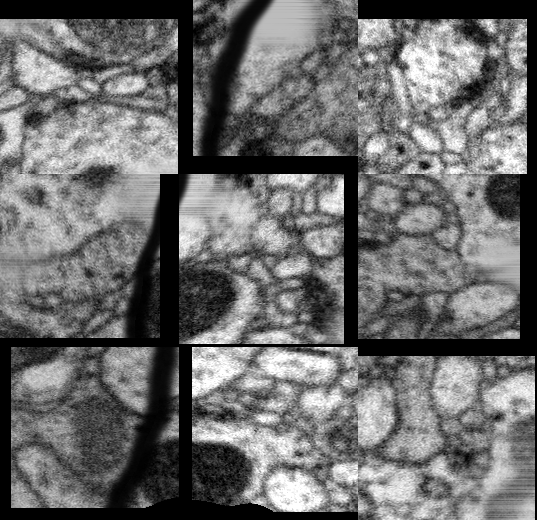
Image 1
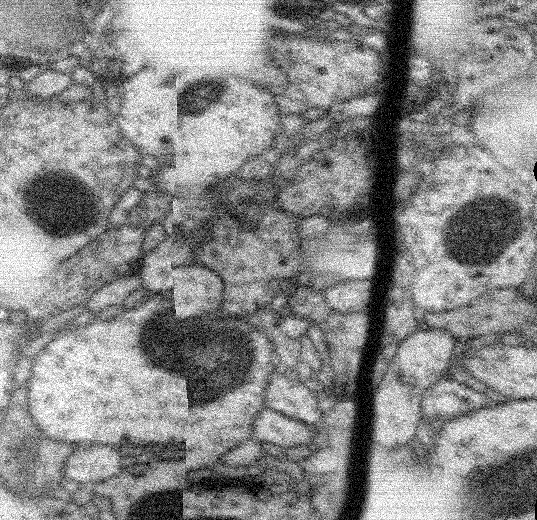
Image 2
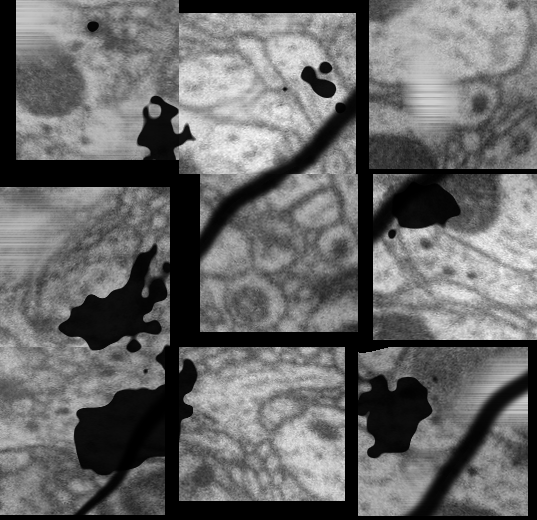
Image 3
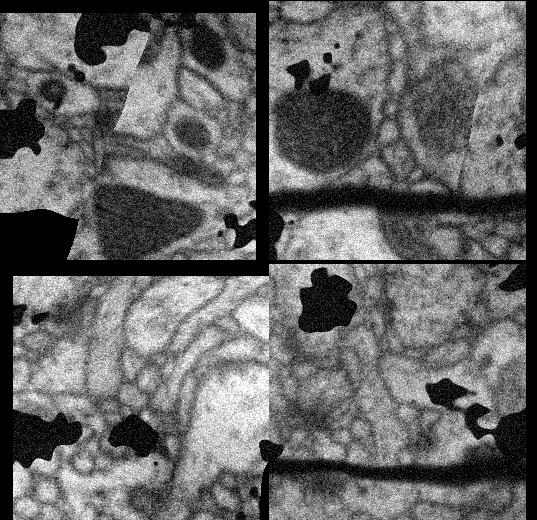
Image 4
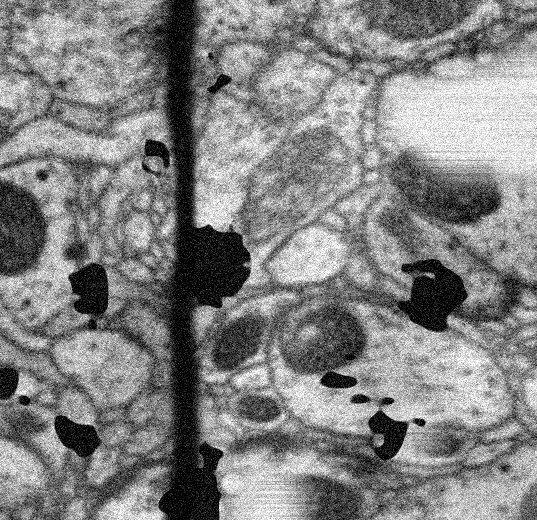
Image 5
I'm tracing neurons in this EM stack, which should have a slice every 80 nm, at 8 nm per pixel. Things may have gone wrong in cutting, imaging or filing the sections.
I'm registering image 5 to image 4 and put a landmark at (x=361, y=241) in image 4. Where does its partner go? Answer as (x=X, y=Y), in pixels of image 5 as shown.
(x=387, y=359)

